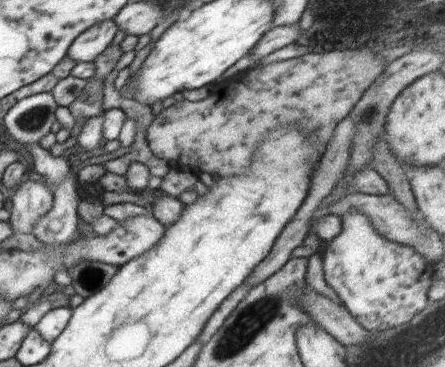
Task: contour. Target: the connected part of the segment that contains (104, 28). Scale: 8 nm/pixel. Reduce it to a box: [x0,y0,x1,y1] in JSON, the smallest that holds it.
[67,19,118,63]

